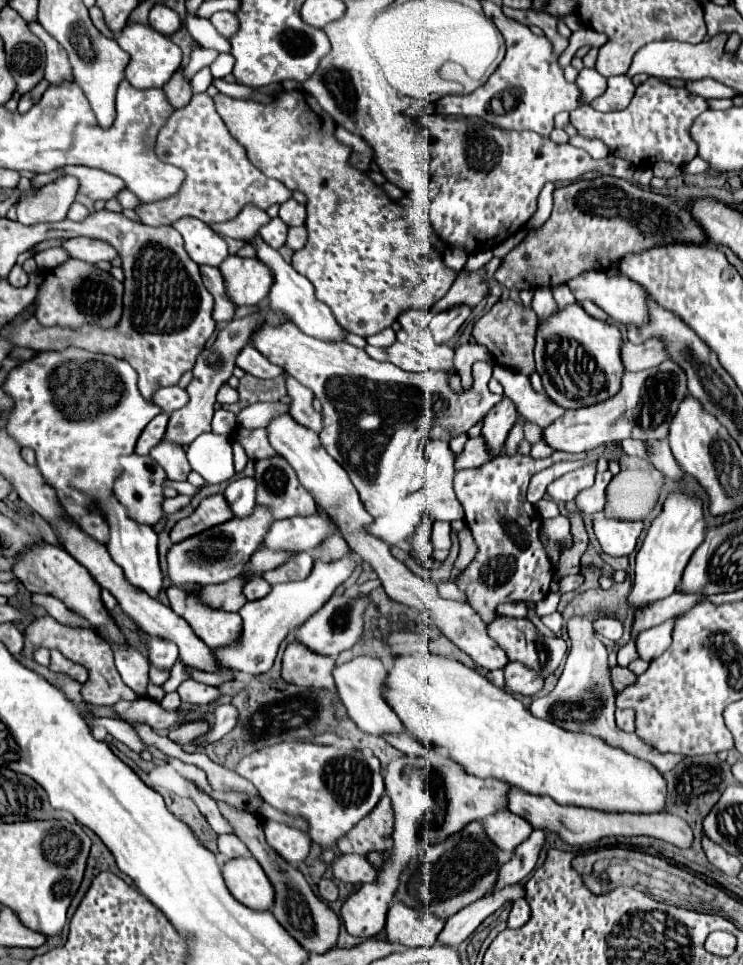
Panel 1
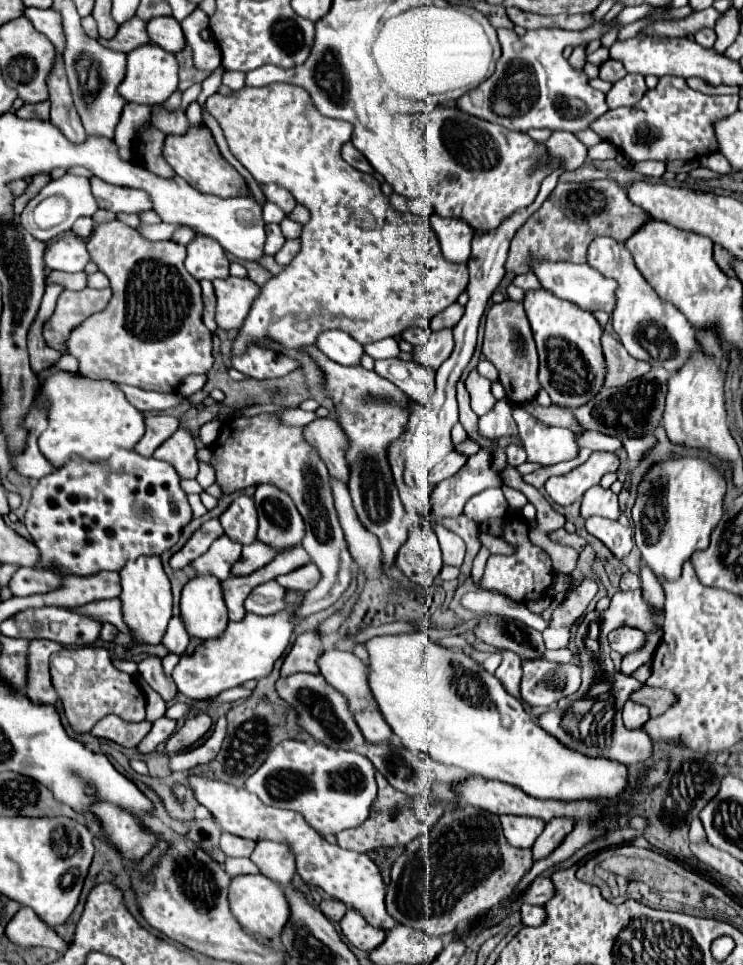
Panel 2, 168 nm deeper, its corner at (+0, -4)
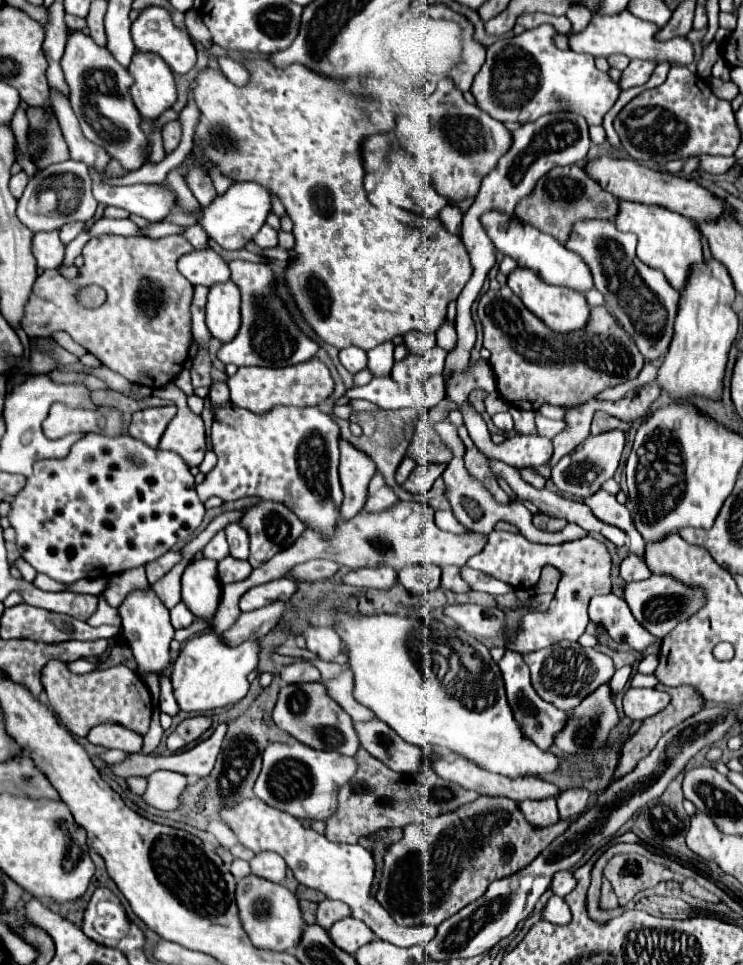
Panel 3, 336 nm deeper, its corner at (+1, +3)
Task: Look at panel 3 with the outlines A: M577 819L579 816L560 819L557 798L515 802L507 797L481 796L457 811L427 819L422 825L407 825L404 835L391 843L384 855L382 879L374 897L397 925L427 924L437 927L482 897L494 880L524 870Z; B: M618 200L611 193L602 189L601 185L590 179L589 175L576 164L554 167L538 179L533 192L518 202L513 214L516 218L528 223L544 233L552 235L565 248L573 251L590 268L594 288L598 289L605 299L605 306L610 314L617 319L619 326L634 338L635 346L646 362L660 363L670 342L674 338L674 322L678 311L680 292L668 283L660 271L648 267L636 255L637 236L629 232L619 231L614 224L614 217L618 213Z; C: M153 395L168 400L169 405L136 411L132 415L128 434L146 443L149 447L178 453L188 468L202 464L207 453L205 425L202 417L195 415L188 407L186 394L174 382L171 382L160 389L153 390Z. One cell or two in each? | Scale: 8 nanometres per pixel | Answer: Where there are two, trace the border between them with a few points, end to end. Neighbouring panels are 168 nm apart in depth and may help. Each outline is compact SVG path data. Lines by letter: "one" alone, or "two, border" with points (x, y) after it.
A: two, border (519, 802), (519, 809), (534, 826), (547, 826), (559, 820)
B: two, border (612, 220), (610, 218), (580, 218), (572, 225), (569, 236), (564, 243)
C: two, border (169, 403), (176, 408), (176, 411), (175, 415), (165, 426), (159, 439), (158, 447)

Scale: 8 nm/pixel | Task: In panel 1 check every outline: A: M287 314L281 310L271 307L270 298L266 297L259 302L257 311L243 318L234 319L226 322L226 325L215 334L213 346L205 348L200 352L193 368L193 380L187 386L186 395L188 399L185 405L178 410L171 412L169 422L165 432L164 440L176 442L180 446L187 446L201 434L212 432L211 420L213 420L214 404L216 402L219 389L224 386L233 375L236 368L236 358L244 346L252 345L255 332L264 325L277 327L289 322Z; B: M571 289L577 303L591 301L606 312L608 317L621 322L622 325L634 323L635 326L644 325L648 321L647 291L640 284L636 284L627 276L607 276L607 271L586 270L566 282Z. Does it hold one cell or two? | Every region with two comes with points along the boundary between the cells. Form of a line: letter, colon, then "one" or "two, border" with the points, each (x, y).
A: one
B: one

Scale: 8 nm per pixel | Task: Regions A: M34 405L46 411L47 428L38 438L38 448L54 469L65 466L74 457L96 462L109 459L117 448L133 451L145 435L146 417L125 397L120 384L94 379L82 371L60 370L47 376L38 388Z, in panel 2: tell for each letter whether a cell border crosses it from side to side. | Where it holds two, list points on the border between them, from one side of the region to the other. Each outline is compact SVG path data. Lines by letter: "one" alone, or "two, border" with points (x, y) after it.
A: one

